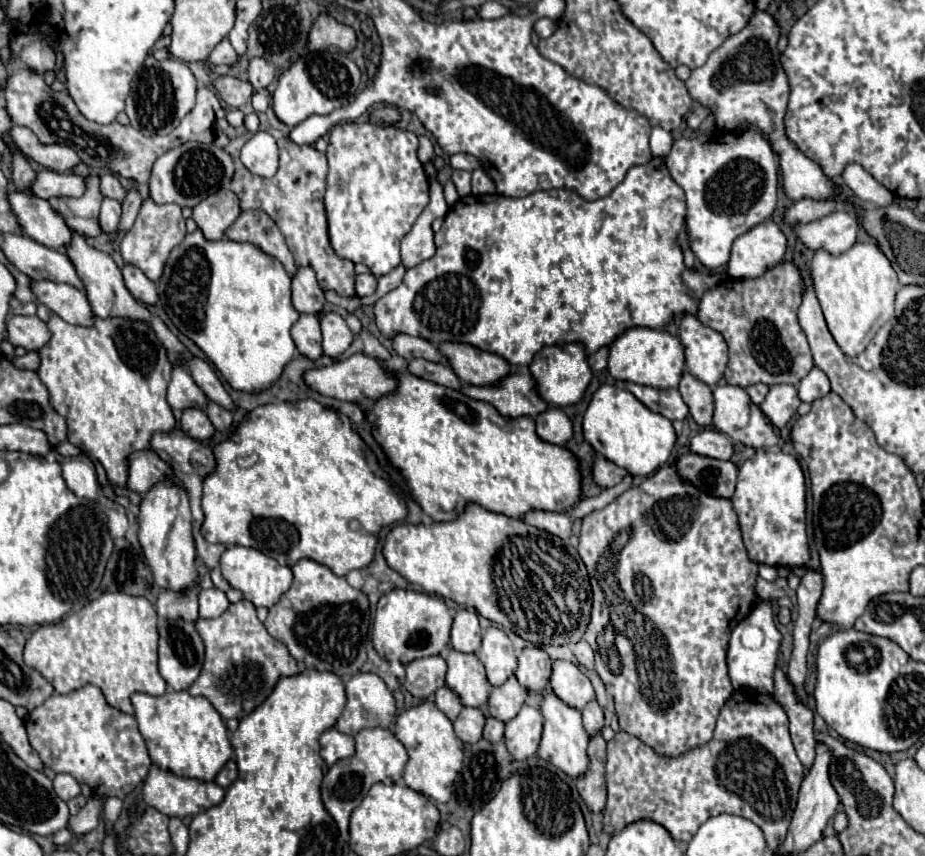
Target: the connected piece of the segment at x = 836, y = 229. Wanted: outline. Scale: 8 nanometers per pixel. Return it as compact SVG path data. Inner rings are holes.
M833 212L817 222L795 226L797 238L801 238L807 248L825 248L831 254L849 250L849 246L853 246L859 236L859 230L859 220L847 212Z

